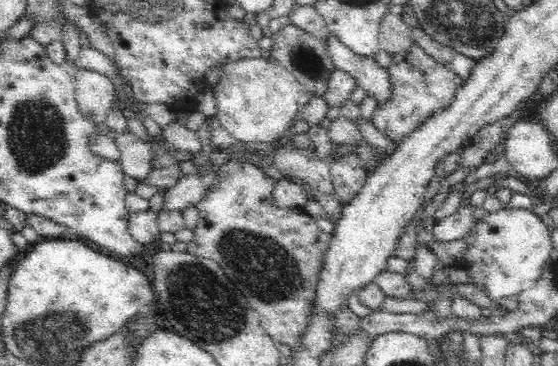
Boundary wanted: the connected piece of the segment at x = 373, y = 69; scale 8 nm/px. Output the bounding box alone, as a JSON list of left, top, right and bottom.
[323,33,390,104]

